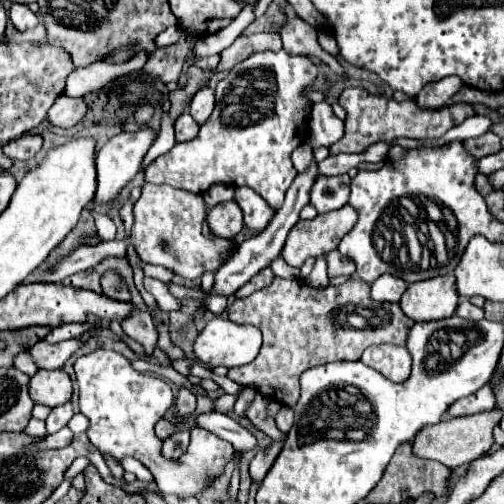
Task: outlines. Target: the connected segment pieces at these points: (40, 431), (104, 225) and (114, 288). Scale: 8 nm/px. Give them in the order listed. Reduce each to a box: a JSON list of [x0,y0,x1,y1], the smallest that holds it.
[[25,419,47,437],[93,213,117,239],[101,273,131,301]]

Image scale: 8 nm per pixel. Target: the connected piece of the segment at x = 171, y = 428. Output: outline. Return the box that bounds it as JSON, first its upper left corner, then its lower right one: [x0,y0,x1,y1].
[155,419,177,439]

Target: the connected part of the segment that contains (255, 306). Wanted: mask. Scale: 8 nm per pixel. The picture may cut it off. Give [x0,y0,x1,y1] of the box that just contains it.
[227,277,413,407]

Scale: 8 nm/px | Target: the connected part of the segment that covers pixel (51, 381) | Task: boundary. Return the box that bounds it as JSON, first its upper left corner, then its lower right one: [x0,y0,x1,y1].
[29,369,71,407]

